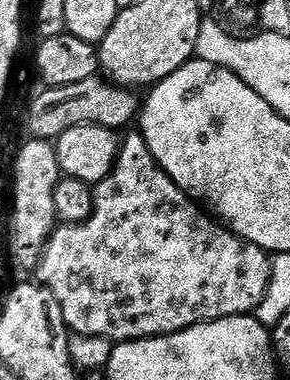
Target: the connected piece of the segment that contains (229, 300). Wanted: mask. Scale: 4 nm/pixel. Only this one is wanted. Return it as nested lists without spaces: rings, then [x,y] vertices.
[[[141,133],[123,135],[119,144],[119,155],[115,158],[115,168],[94,184],[95,209],[89,221],[84,223],[64,223],[56,226],[55,232],[43,250],[43,260],[39,263],[38,282],[50,287],[53,297],[57,297],[57,305],[61,305],[61,313],[67,322],[68,332],[89,337],[110,339],[112,344],[128,343],[130,339],[152,339],[162,335],[172,335],[178,331],[189,329],[198,323],[212,323],[215,319],[224,319],[234,315],[250,315],[261,305],[271,280],[272,256],[262,251],[257,245],[245,241],[241,236],[234,235],[222,222],[216,221],[191,196],[186,195],[177,184],[161,169],[161,165],[153,157],[145,137]]]

